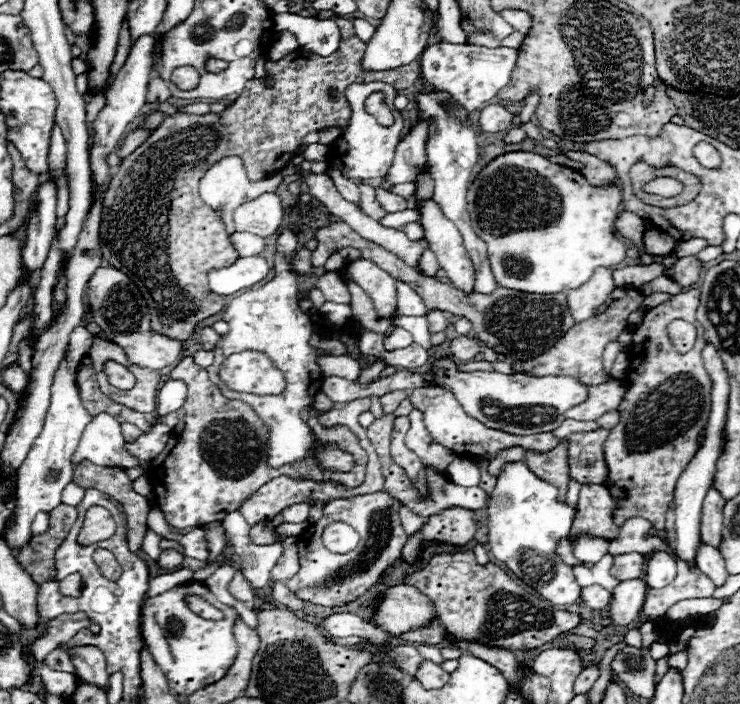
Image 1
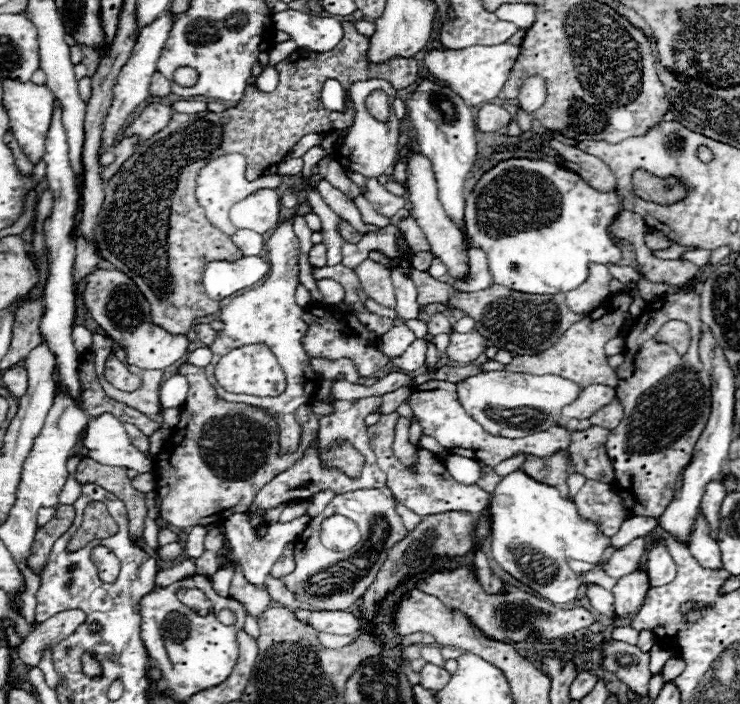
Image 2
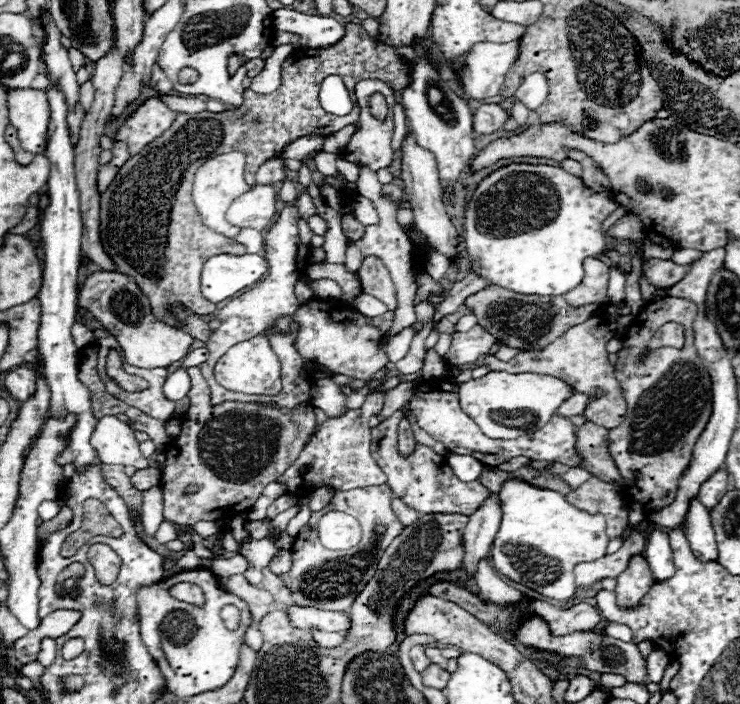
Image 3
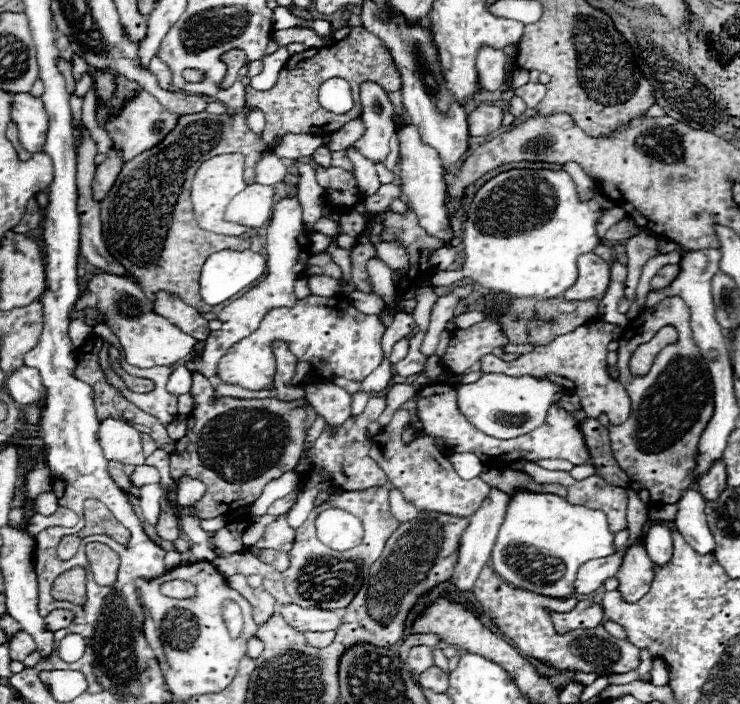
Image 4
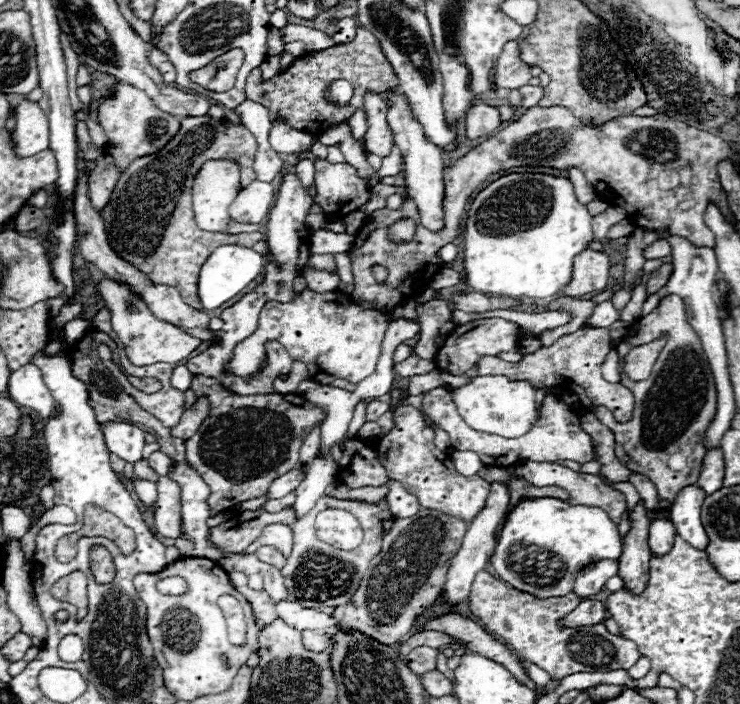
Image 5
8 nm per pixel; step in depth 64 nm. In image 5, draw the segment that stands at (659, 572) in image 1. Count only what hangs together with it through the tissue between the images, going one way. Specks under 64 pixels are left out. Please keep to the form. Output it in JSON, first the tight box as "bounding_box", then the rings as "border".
{"bounding_box":[648,518,676,556],"border":[[[654,518],[650,524],[650,534],[648,534],[648,546],[650,552],[660,556],[666,554],[676,538],[676,528],[670,518]]]}

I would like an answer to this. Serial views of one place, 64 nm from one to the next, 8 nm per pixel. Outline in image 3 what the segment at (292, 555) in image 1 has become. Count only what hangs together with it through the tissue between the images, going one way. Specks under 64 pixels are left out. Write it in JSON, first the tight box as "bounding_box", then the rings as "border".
{"bounding_box":[270,550,292,574],"border":[[[280,550],[278,556],[274,556],[274,560],[270,560],[270,570],[276,574],[284,574],[292,568],[292,560],[290,560],[290,550]]]}

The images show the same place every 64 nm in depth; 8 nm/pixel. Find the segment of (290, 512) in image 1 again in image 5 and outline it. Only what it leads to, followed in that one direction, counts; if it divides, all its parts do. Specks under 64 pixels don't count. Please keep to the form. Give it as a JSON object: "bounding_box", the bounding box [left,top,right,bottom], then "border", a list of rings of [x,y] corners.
{"bounding_box":[241,524,293,558],"border":[[[272,524],[272,526],[266,526],[262,536],[258,536],[258,540],[254,540],[248,548],[241,552],[241,554],[251,554],[256,552],[261,546],[274,546],[278,548],[286,558],[290,556],[293,546],[293,533],[288,526],[284,524]]]}

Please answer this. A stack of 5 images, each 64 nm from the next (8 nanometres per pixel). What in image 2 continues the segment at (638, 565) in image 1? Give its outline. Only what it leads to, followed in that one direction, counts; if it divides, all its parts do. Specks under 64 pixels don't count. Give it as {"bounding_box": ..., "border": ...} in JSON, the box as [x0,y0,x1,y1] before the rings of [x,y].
{"bounding_box":[602,538,646,578],"border":[[[636,538],[630,544],[626,544],[624,548],[616,550],[602,568],[604,568],[604,572],[608,576],[622,578],[622,576],[626,576],[626,574],[630,574],[630,572],[634,572],[638,568],[644,552],[646,552],[646,540]]]}

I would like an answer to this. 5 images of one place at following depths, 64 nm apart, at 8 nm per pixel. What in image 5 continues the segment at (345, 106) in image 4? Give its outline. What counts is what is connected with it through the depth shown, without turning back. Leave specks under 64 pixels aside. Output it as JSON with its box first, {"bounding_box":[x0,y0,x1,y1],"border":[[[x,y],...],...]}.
{"bounding_box":[328,78,352,104],"border":[[[344,78],[342,80],[336,80],[332,84],[332,90],[328,90],[328,98],[332,102],[338,102],[338,104],[346,104],[350,98],[352,98],[352,84],[346,82]]]}

